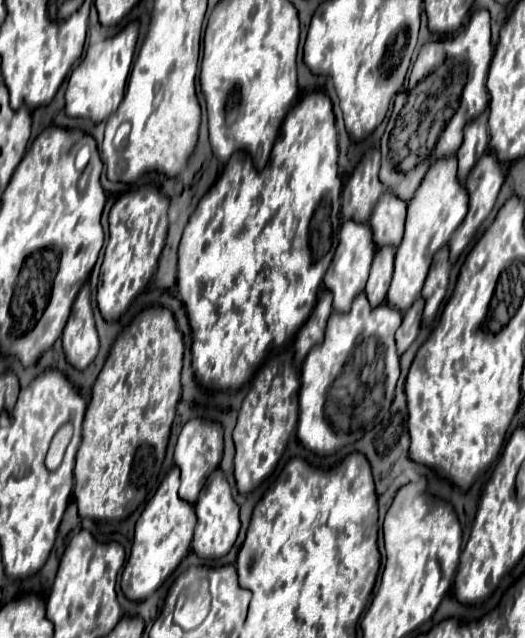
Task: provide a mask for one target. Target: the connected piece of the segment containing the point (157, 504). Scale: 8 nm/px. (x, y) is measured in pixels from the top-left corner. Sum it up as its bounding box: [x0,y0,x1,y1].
[121,467,195,601]

